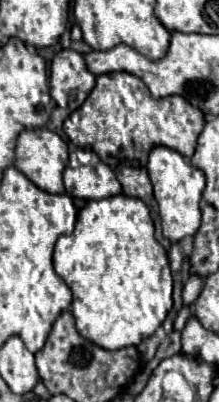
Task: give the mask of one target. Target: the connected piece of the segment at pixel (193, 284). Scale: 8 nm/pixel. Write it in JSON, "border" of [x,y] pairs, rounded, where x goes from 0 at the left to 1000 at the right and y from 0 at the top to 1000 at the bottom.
{"border":[[[872,684],[863,689],[831,731],[840,761],[868,761],[895,749],[922,714],[927,697],[904,684]]]}

